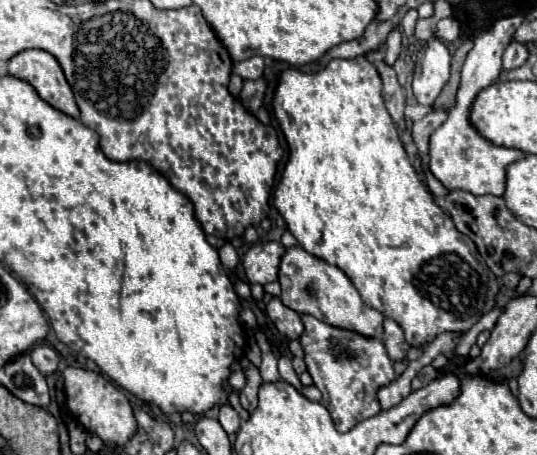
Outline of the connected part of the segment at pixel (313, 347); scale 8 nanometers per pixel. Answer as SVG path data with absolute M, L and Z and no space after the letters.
M308 314L302 316L302 324L304 332L300 336L300 344L304 348L306 368L314 386L322 392L322 404L330 412L338 432L348 432L358 422L376 416L380 412L376 392L396 378L382 340L330 326Z

